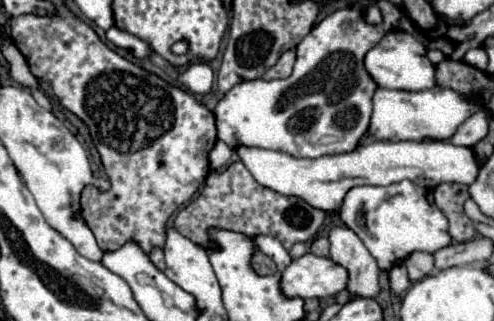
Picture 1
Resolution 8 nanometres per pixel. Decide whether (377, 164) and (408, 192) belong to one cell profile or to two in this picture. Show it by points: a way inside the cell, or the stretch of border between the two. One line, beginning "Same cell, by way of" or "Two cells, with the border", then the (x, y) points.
Two cells, with the border (337, 215), (347, 192), (355, 186), (388, 186), (389, 184), (401, 182), (401, 180), (410, 180), (413, 184), (432, 191)

